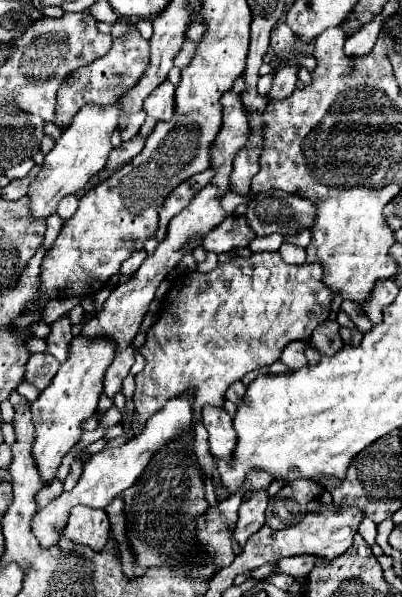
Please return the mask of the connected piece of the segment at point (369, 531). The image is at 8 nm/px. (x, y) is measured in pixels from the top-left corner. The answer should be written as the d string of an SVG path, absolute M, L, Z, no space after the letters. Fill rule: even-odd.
M363 519L361 521L361 525L359 525L359 533L365 537L365 541L369 543L369 545L373 545L375 543L375 535L377 535L377 527L375 527L375 523L371 521L371 519Z

